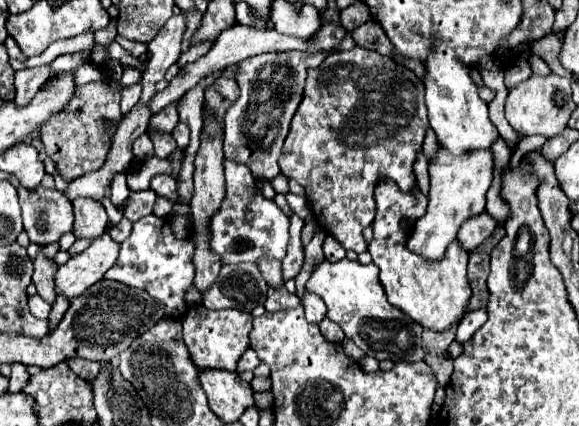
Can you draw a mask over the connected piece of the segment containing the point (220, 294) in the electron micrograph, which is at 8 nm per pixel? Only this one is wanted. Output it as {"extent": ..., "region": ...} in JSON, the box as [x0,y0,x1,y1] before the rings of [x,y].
{"extent":[202,263,268,313],"region":[[[252,263],[222,265],[218,281],[202,293],[206,309],[240,309],[250,313],[256,305],[264,305],[268,285]]]}

